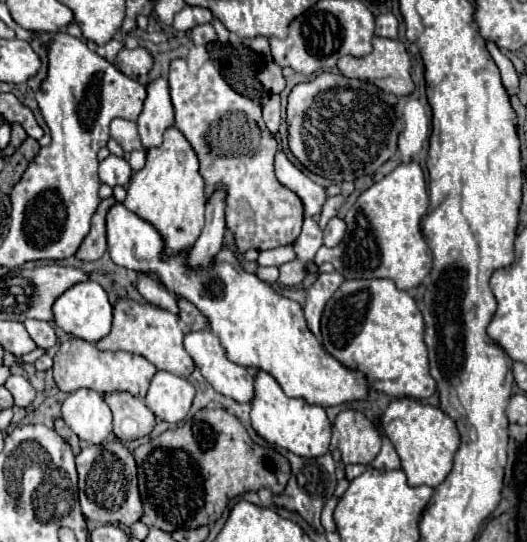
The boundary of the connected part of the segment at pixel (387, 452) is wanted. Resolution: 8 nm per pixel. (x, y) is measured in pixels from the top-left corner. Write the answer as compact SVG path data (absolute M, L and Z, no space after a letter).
M386 435L382 437L382 449L380 449L378 457L372 461L372 467L376 467L376 469L400 469L400 457L394 451L394 447Z

